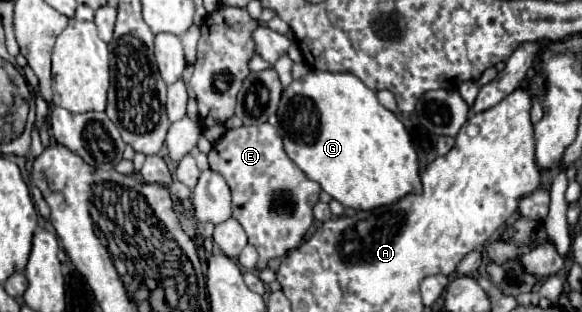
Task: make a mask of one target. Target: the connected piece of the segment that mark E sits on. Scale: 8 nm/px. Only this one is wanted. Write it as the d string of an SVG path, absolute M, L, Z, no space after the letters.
M269 123L253 125L253 127L239 127L229 129L217 143L213 143L213 149L209 151L209 165L215 173L223 175L231 193L233 193L233 217L241 223L245 229L249 243L257 249L259 261L257 267L267 267L267 261L273 257L283 257L287 251L299 247L301 239L305 237L307 229L313 223L313 205L319 201L321 187L315 181L309 181L305 173L287 157L283 149L283 141L277 133L277 129Z

